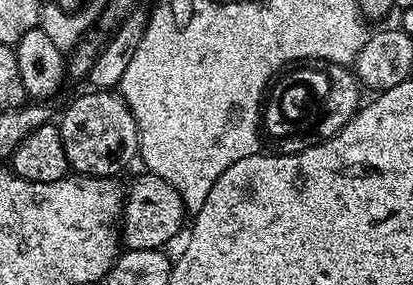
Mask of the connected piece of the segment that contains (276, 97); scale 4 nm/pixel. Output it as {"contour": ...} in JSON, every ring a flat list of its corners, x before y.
{"contour":[[301,62,292,70,285,70,272,81,267,95,261,101,259,127,263,140,274,153,283,153,283,145,289,140,307,138,307,148,317,145,317,131,325,108,329,105,329,92,333,92,333,74,324,63]]}

